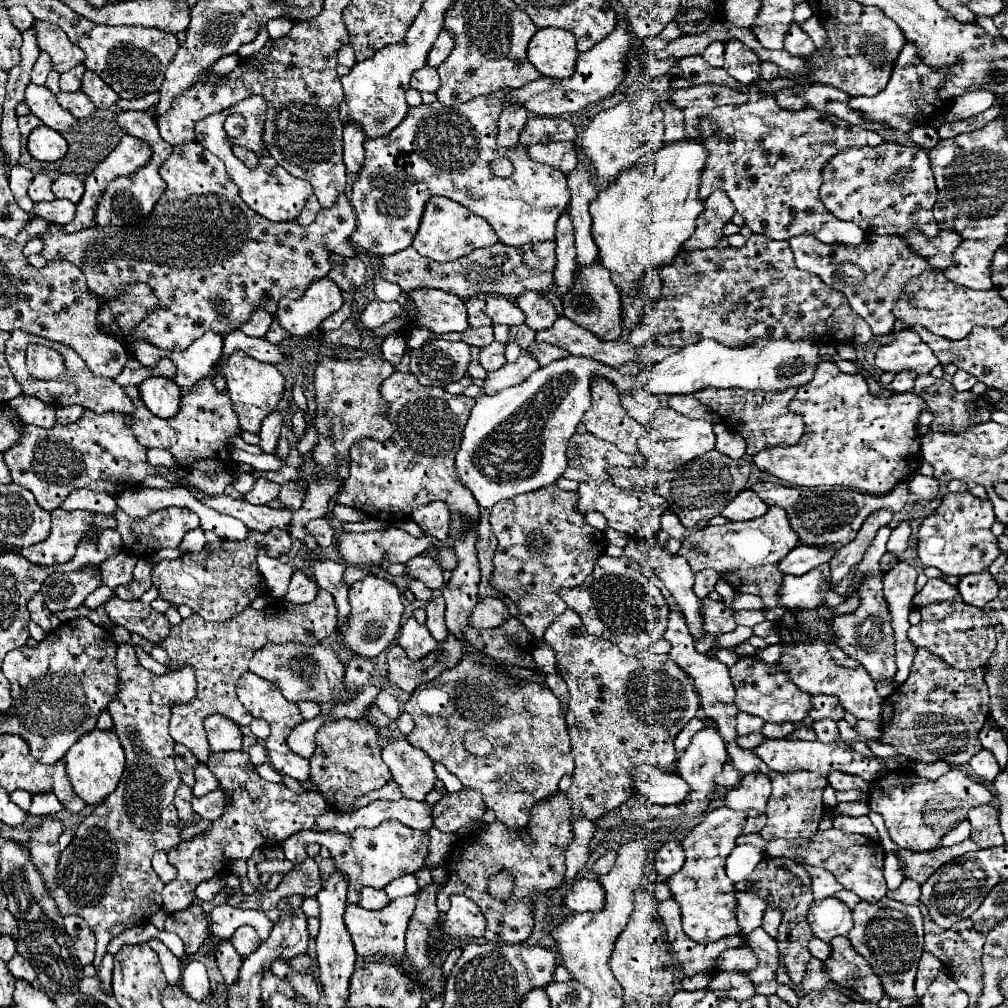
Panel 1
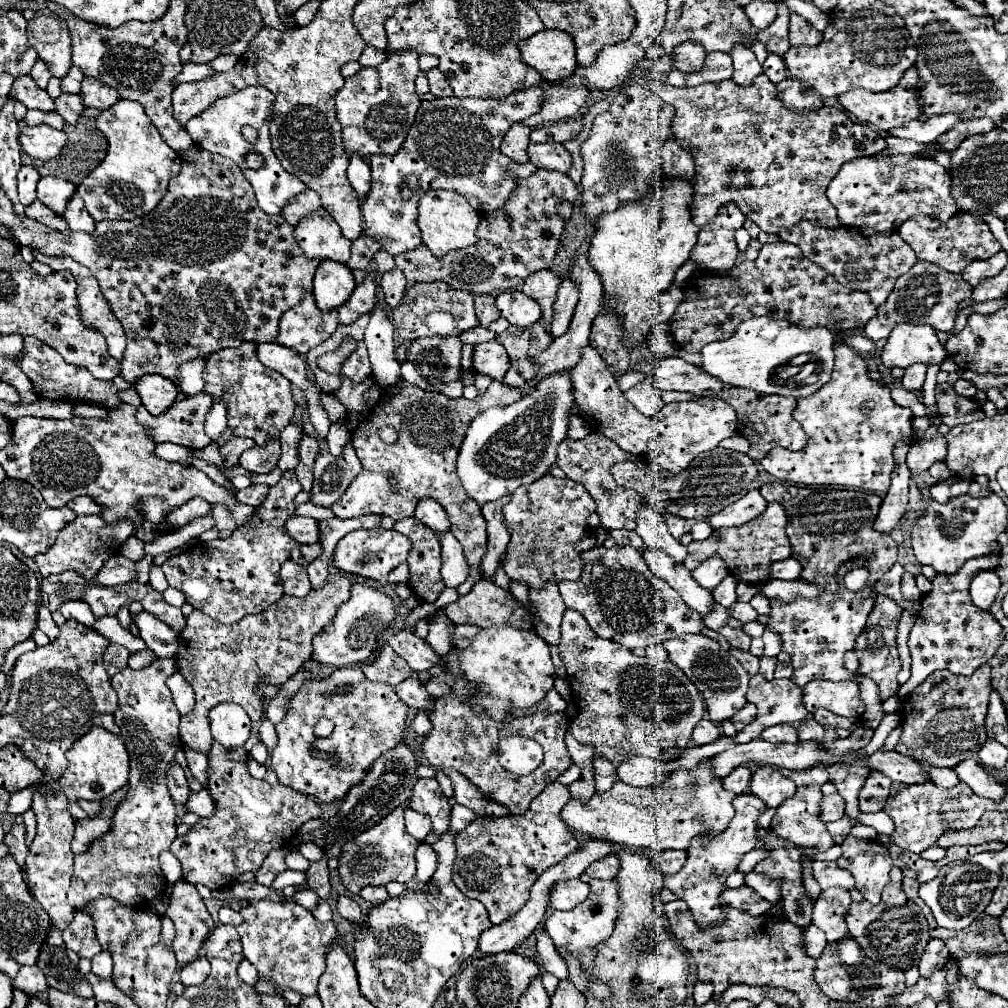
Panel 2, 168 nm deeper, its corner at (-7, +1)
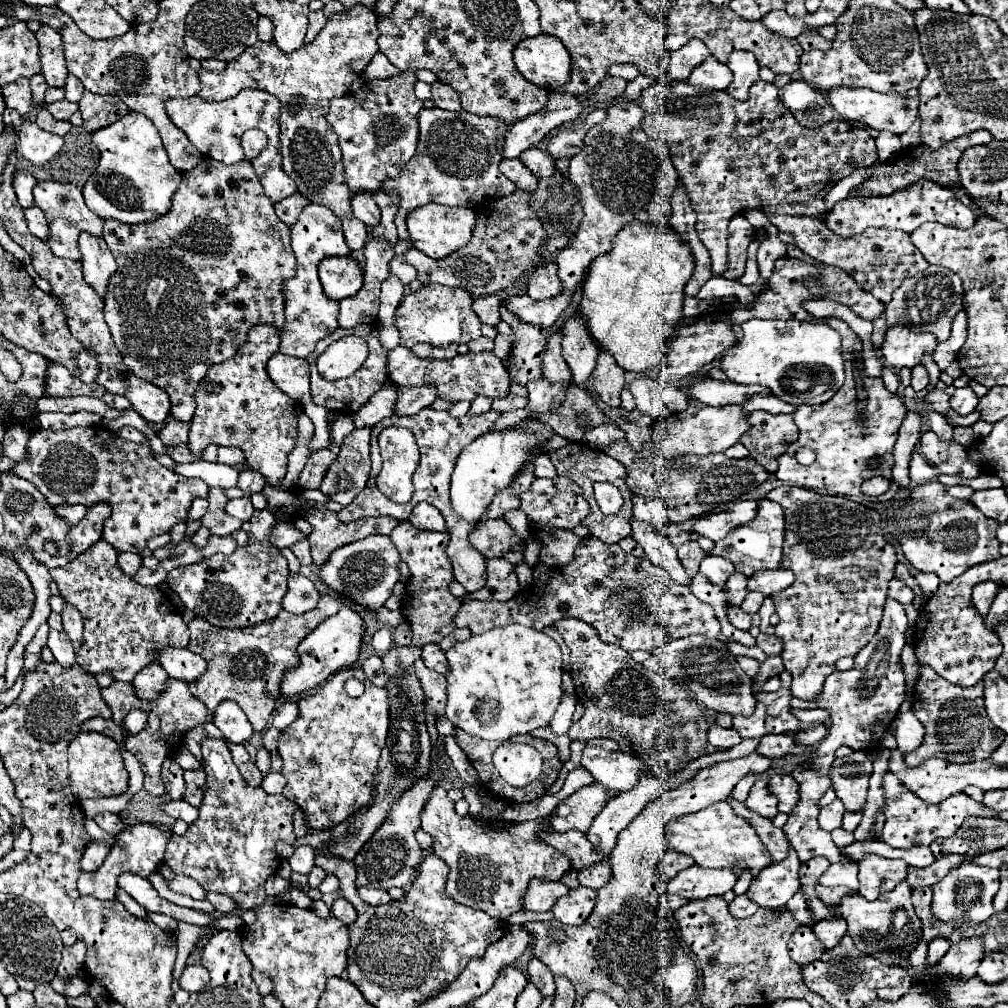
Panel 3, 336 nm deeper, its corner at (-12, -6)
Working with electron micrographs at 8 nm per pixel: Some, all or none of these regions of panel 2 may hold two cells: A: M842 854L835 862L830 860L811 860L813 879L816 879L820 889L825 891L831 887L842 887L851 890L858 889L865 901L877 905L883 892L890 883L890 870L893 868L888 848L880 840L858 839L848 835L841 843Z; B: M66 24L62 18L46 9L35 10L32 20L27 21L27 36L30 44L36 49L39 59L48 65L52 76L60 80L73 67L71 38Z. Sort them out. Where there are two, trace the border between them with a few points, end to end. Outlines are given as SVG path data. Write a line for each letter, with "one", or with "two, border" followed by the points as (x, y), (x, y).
A: two, border (835, 861), (851, 875), (855, 886)
B: one

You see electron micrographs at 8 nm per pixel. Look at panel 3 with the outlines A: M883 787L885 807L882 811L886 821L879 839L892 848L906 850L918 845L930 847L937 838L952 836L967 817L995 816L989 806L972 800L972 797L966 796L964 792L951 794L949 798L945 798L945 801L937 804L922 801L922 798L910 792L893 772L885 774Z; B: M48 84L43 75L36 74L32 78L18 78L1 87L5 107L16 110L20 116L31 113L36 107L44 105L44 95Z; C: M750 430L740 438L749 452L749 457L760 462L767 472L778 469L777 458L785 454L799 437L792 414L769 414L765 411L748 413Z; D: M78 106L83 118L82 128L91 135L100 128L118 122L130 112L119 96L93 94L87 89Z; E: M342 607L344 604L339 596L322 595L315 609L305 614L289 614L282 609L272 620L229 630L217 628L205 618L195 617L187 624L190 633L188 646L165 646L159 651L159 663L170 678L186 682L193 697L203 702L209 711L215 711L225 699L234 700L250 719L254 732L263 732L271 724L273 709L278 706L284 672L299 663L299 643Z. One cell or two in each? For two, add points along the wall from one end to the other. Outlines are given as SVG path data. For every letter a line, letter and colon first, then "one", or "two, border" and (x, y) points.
A: one
B: two, border (30, 79), (31, 105), (34, 108)
C: one
D: one
E: two, border (186, 648), (198, 653), (206, 662), (206, 668), (202, 675), (188, 684)

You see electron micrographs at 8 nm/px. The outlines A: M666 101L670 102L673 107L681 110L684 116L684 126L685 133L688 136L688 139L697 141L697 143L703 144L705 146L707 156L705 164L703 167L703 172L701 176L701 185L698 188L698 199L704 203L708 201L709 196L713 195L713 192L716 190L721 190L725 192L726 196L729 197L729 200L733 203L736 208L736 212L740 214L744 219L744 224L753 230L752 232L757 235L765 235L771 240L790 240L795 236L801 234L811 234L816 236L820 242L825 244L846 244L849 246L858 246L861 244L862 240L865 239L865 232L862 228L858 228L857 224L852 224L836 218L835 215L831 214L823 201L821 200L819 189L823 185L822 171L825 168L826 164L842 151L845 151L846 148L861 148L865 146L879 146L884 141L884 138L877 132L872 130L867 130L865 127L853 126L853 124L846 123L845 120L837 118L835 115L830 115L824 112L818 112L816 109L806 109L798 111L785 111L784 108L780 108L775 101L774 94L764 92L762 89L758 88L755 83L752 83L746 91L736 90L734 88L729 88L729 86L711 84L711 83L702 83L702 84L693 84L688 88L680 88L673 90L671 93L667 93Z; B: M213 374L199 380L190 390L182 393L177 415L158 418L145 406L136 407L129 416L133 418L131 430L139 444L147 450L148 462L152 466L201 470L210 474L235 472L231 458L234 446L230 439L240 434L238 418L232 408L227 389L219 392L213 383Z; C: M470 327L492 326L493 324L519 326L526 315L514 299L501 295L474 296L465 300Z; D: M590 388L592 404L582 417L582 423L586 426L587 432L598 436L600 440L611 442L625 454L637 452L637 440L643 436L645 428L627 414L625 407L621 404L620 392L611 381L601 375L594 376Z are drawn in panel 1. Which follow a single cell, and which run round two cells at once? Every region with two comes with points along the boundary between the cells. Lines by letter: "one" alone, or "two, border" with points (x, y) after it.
A: one
B: two, border (147, 450), (149, 448), (167, 450), (179, 465)
C: two, border (485, 296), (484, 311), (493, 323)
D: one

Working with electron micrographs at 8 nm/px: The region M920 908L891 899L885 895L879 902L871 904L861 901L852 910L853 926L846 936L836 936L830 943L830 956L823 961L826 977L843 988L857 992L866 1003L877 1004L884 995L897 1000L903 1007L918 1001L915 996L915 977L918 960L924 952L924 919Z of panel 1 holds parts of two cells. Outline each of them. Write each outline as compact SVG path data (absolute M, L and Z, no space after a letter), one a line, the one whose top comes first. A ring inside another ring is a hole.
M887 895L874 904L861 901L852 910L853 926L847 934L854 950L867 960L880 977L885 995L900 1002L902 1007L919 1000L914 988L918 960L924 952L924 919L919 909Z
M836 936L831 941L830 956L823 961L823 969L825 969L826 977L830 982L835 982L843 988L857 992L866 1003L877 1004L885 995L884 984L882 984L880 977L873 971L867 960L854 950L846 936Z

